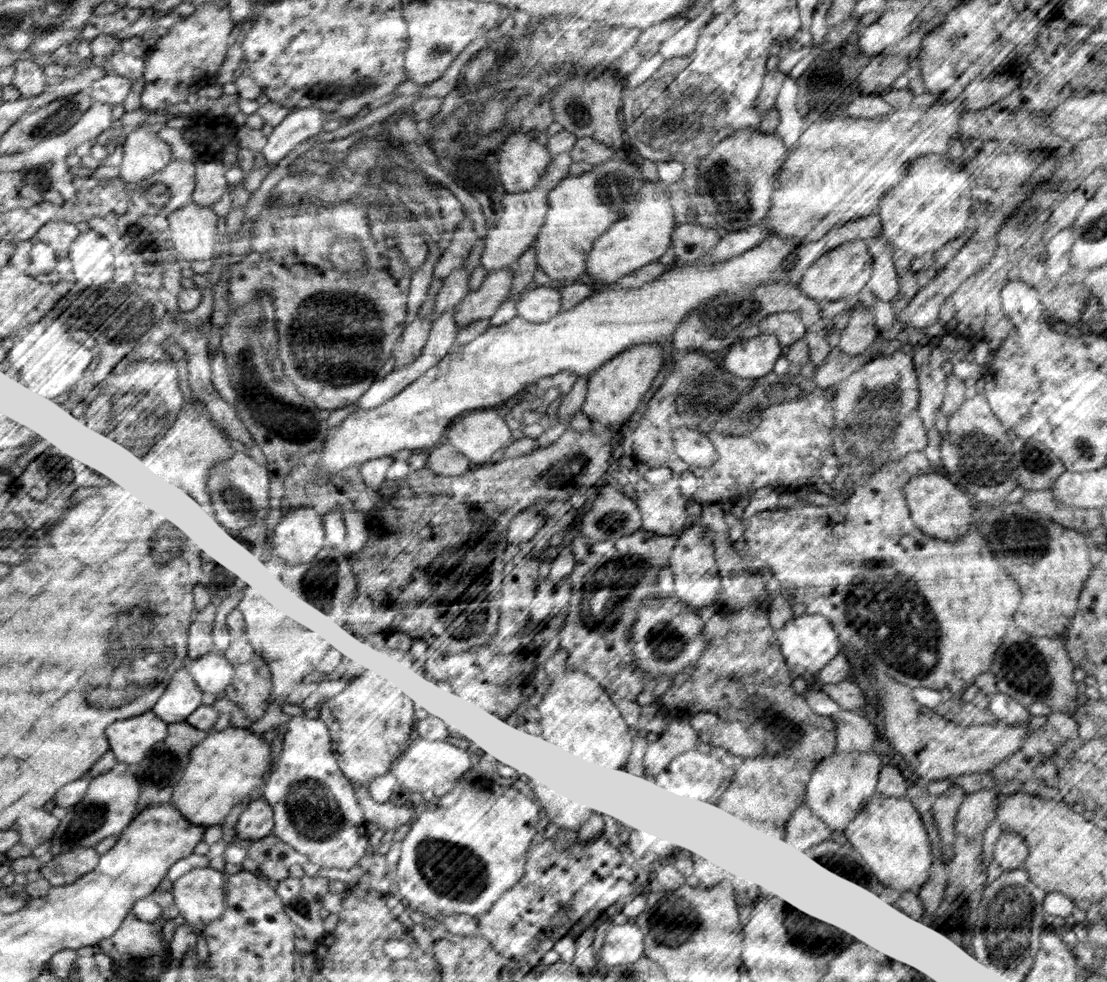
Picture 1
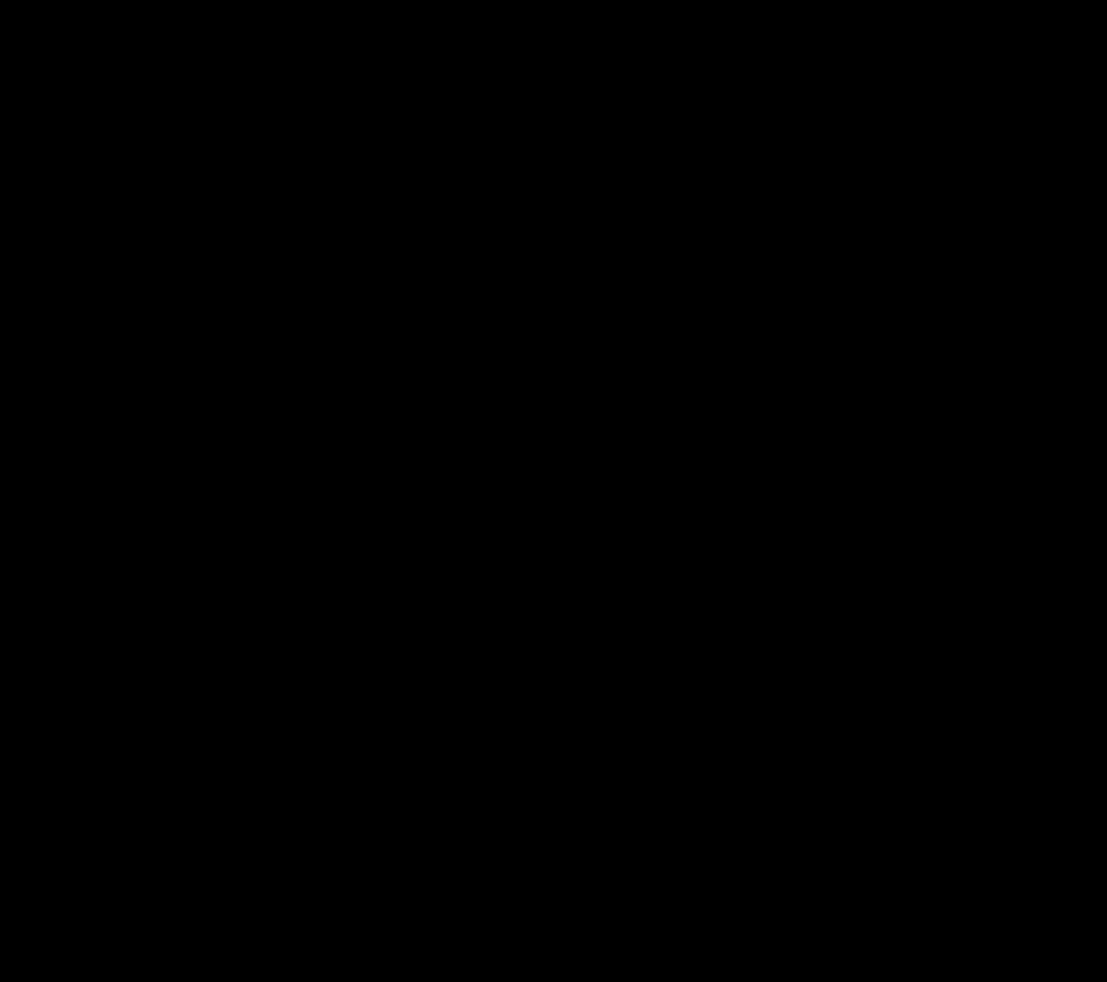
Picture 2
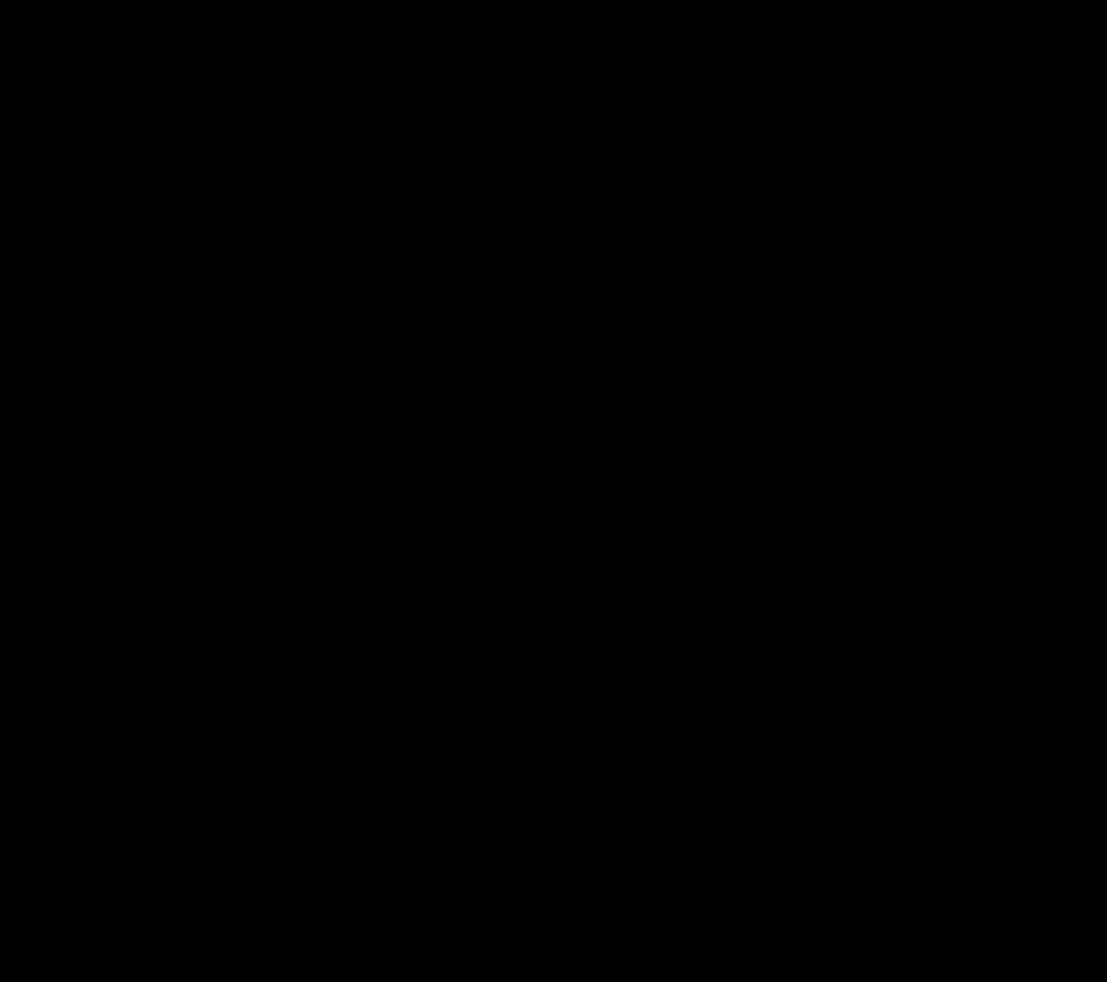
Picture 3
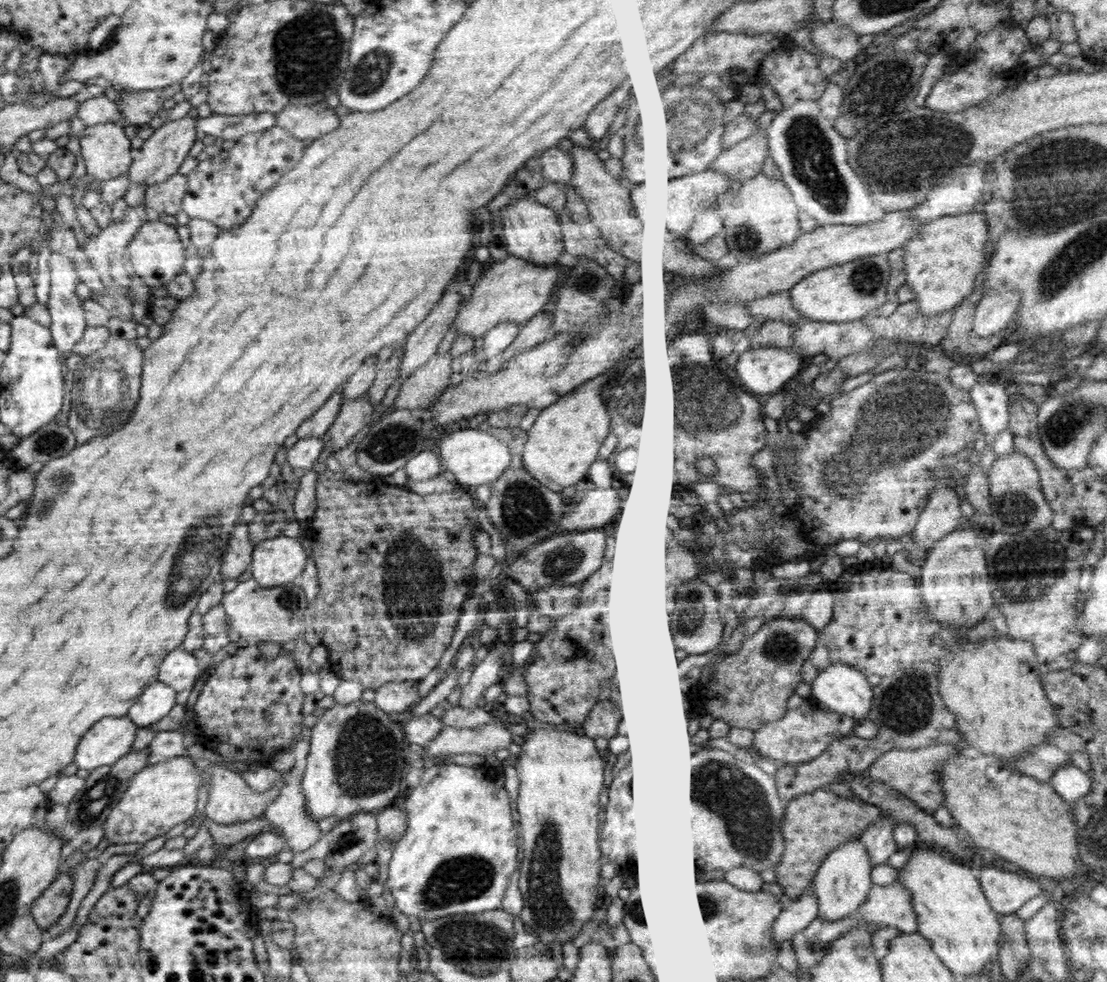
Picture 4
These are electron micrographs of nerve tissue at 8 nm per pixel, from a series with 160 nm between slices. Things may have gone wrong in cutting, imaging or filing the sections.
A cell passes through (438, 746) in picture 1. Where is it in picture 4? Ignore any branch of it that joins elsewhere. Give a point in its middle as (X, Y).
(491, 739)

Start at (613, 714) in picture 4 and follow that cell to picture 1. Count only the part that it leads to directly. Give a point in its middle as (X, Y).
(744, 679)

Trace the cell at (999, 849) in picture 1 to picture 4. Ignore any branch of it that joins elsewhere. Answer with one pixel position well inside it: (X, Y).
(1006, 893)

